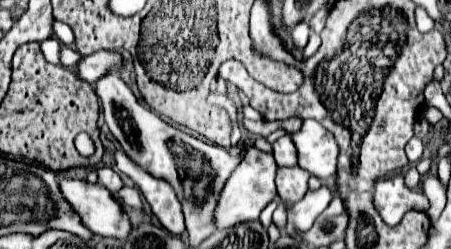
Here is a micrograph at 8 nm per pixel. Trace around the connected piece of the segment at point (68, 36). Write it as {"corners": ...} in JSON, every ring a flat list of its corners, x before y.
{"corners":[[55,22,55,36,59,38,59,42,63,42,67,46,71,46,75,42,71,28,67,24,63,24,63,22]]}

